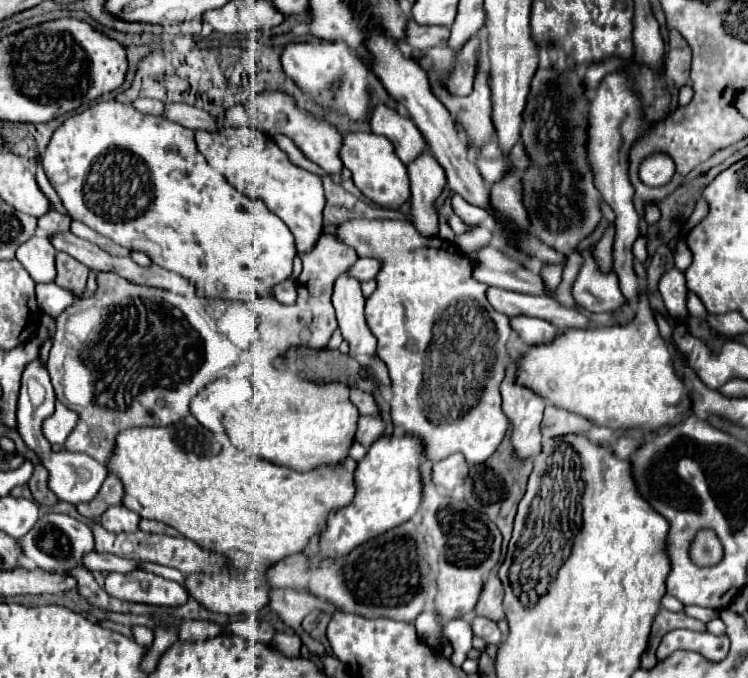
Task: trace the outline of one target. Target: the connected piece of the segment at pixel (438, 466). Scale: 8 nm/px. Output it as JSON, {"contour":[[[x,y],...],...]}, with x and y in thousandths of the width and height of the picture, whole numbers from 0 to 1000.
{"contour":[[[604,670],[588,681],[580,681],[578,687],[580,717],[591,717],[596,723],[604,723],[612,714],[618,714],[623,699],[626,699],[626,684],[618,670]]]}

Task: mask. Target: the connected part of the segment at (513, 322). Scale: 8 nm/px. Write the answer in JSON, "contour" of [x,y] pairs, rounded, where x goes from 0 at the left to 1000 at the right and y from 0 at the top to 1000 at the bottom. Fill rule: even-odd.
{"contour":[[[687,466],[682,469],[682,484],[693,493],[701,507],[725,507],[738,501],[746,493],[746,484],[730,472],[709,469],[709,466]]]}

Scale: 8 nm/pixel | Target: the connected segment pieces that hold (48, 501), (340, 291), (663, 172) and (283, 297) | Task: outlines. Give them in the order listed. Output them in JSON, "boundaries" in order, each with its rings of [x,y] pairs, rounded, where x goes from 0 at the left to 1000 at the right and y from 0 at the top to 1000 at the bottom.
{"boundaries":[[[[45,684],[45,696],[43,696],[43,702],[40,702],[37,720],[40,720],[40,726],[43,726],[43,732],[45,732],[45,737],[48,737],[51,743],[56,743],[56,746],[72,746],[72,743],[78,743],[80,737],[75,735],[75,729],[70,729],[70,726],[64,723],[61,705],[64,705],[61,690],[53,687],[53,684]]],[[[463,401],[449,413],[444,448],[449,454],[452,484],[460,501],[468,507],[471,528],[503,525],[503,499],[487,472],[487,437],[481,431],[481,416],[468,410]]],[[[885,224],[866,230],[856,242],[856,265],[866,274],[888,274],[898,263],[898,236],[896,230],[885,230]]],[[[380,413],[380,419],[372,419],[366,425],[366,440],[374,445],[374,448],[382,448],[382,445],[393,445],[398,440],[398,431],[396,431],[396,422],[390,413]]]]}

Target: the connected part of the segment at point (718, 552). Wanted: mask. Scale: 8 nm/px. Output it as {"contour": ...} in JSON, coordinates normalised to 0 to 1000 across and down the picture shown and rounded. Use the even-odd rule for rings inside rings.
{"contour":[[[939,779],[922,799],[922,823],[930,835],[955,835],[965,826],[968,808],[955,782]]]}

